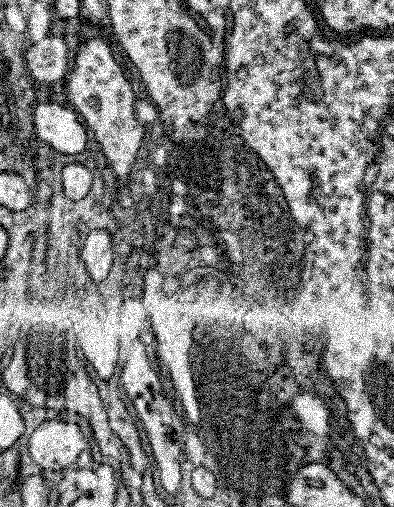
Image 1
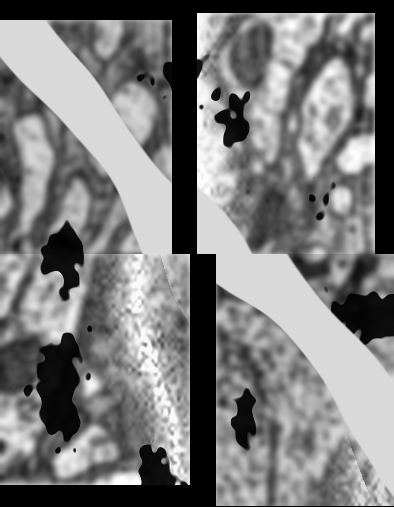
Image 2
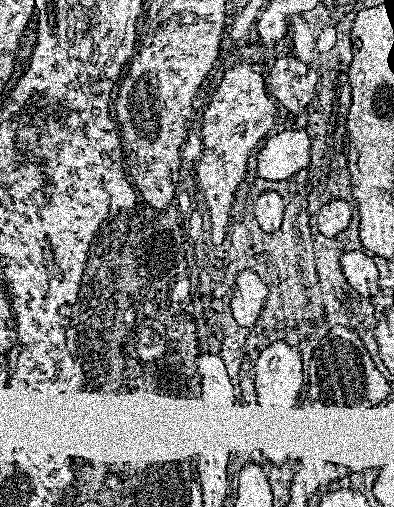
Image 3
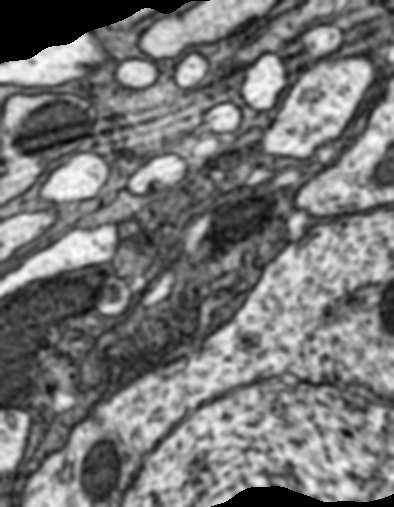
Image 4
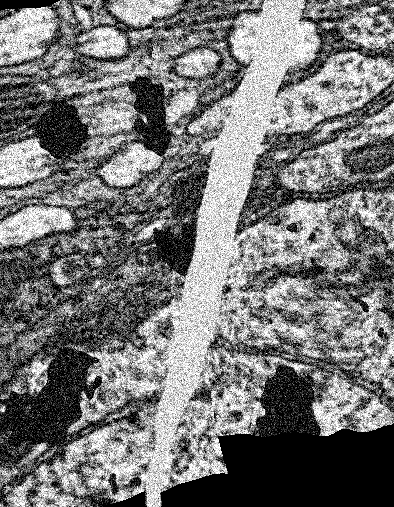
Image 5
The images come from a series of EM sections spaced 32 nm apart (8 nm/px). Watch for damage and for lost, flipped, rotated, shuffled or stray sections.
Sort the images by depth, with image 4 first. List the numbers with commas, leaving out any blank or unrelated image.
4, 2, 1, 3, 5

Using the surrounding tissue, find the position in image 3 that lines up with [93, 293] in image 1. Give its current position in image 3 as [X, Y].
[253, 336]

